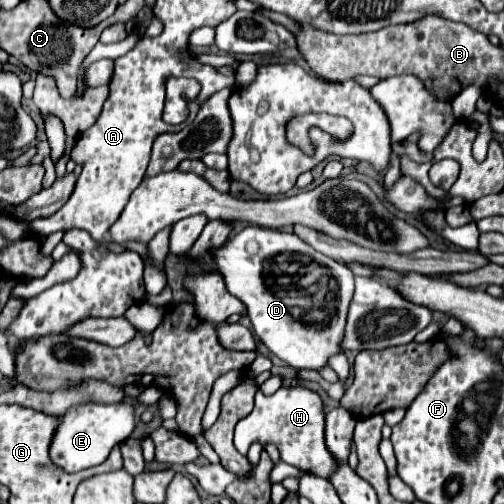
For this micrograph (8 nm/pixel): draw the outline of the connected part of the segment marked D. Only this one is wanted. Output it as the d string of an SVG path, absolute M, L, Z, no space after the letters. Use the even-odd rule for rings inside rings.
M257 225L245 227L221 249L213 249L211 255L219 265L229 293L247 305L253 331L269 347L269 351L273 351L287 365L295 369L319 371L327 367L331 355L343 351L339 349L339 341L343 341L347 309L351 305L351 293L355 291L355 275L345 263L317 253L295 233L263 229ZM311 261L321 267L327 265L331 279L337 281L335 303L321 301L317 291L311 295L307 293L307 287L311 285L311 281L307 281L307 265Z

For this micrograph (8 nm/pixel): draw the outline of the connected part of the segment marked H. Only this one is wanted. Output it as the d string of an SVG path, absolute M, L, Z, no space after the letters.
M281 387L275 395L267 397L261 391L257 391L255 407L247 417L237 421L233 441L235 441L235 449L241 455L247 455L251 441L259 441L263 447L273 443L279 449L281 459L285 463L295 465L305 473L331 479L339 461L335 461L335 457L325 445L323 425L325 425L325 409L319 393L305 387Z

